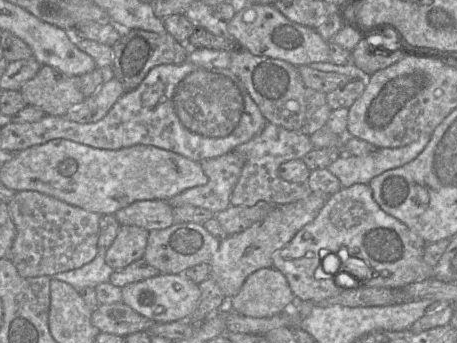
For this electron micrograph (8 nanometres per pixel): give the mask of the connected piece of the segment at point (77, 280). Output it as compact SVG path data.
M105 255L96 257L84 266L66 272L57 273L51 279L57 279L73 286L78 292L86 287L96 287L100 283L109 282L114 272L105 261Z

